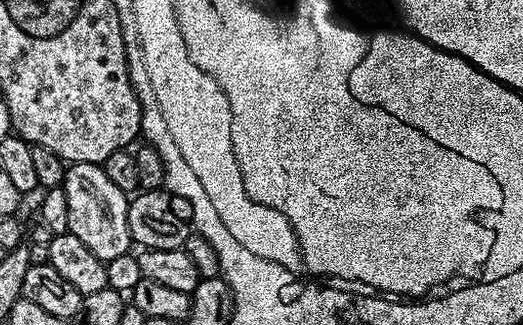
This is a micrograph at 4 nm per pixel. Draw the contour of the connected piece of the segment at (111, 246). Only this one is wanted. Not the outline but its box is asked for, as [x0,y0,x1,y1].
[62,163,133,260]

